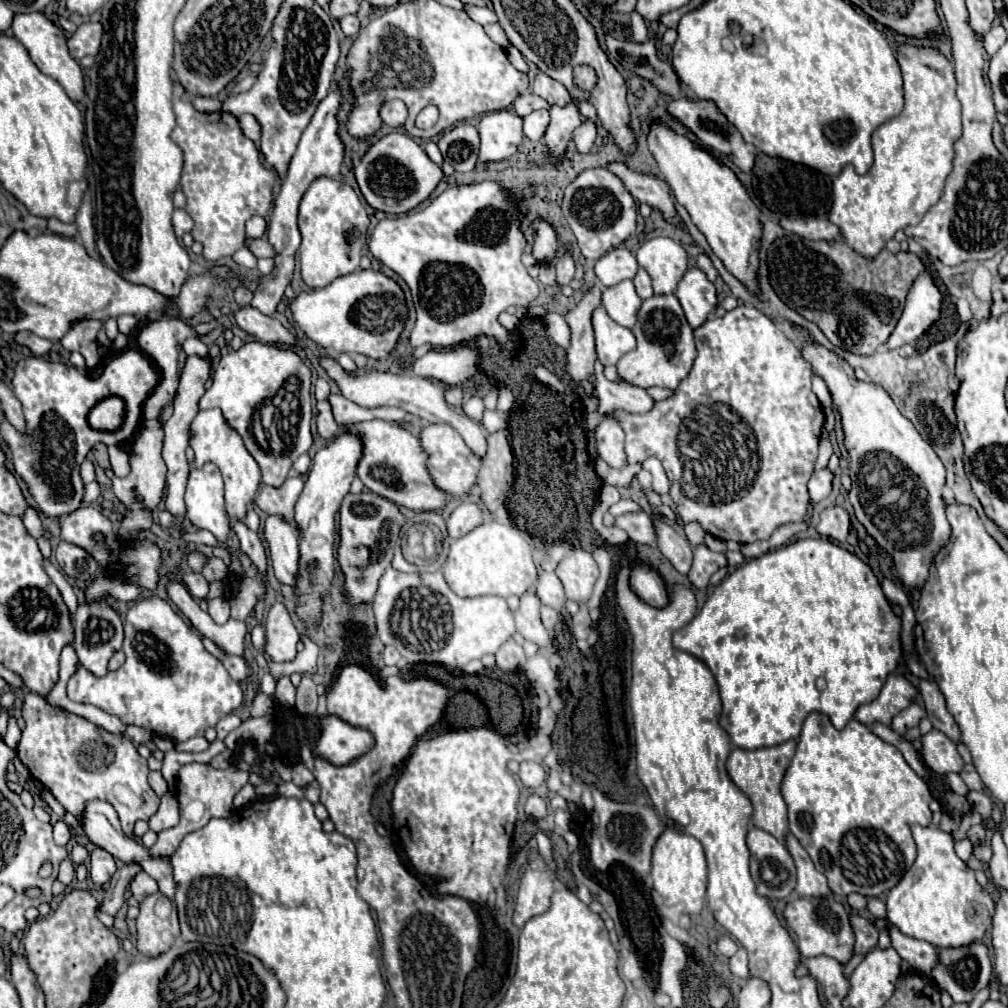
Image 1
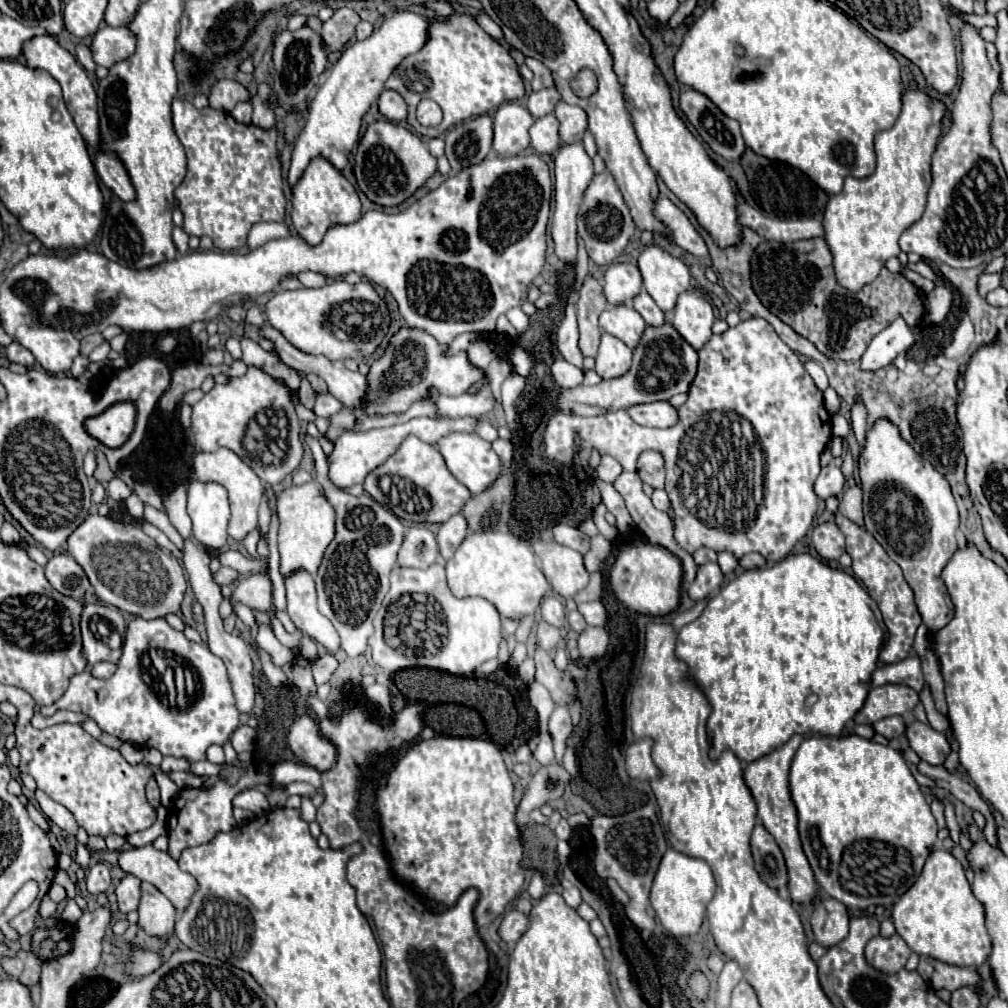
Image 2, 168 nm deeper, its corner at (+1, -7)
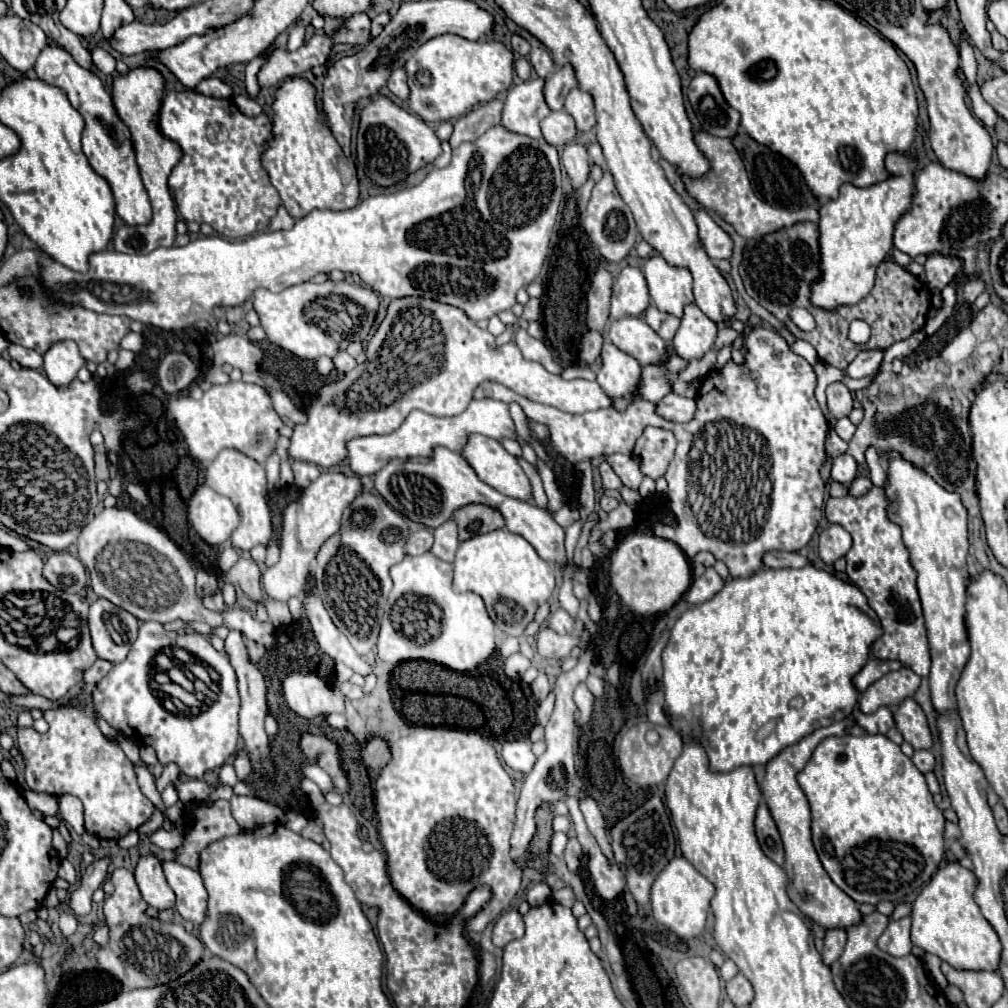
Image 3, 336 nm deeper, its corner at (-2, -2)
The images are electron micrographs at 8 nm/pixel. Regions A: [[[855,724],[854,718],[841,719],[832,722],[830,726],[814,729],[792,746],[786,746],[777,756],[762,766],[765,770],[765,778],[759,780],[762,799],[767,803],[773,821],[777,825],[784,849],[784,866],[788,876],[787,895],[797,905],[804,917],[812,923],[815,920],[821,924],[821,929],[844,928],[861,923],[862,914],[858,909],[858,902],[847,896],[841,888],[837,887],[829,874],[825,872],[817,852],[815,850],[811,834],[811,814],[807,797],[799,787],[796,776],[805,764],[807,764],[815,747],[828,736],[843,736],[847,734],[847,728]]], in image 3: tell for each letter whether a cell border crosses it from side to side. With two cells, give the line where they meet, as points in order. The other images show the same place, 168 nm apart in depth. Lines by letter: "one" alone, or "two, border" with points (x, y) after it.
A: one

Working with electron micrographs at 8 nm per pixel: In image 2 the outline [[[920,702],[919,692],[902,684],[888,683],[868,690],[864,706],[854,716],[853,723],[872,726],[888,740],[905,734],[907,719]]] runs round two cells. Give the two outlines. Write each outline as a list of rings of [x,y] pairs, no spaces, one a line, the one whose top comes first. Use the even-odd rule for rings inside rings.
[[[888,683],[874,686],[868,690],[864,706],[854,716],[853,723],[872,726],[886,717],[908,717],[918,702],[919,692],[907,685]]]
[[[891,716],[885,719],[880,719],[877,723],[872,724],[872,729],[875,733],[880,733],[888,740],[898,738],[905,734],[907,719],[903,716]]]

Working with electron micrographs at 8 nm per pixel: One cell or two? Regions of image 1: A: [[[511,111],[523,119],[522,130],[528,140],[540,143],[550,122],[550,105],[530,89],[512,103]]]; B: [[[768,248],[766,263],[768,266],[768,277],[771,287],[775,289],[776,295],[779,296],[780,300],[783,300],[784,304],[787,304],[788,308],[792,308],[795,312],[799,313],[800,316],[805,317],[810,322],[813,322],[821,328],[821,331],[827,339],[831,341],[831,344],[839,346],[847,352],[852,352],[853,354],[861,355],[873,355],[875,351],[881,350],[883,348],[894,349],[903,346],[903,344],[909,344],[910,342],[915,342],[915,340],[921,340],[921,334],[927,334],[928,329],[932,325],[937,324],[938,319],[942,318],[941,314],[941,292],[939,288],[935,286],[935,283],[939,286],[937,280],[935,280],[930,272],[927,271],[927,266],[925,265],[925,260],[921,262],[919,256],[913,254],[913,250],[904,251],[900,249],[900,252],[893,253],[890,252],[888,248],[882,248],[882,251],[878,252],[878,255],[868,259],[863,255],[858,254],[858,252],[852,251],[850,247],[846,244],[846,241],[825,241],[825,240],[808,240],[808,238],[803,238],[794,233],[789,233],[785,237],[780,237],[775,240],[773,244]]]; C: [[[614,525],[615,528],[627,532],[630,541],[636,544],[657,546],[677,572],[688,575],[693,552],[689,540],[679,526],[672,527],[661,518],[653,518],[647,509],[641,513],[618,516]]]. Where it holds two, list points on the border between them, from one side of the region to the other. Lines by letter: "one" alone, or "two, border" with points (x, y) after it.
A: two, border (549, 109), (533, 110), (522, 118)
B: two, border (925, 269), (918, 274), (910, 285), (900, 316), (886, 339), (885, 347)
C: two, border (653, 518), (651, 522), (655, 528), (655, 543), (657, 545)

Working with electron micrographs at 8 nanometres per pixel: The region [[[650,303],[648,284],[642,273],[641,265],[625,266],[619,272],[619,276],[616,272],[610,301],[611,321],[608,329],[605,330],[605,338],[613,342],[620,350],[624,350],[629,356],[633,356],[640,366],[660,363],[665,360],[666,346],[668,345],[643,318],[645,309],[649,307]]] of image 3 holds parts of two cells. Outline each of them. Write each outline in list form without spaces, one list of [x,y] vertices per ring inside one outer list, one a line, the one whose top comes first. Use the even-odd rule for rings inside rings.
[[[641,265],[625,266],[619,276],[616,272],[610,301],[611,320],[625,316],[643,317],[650,303],[648,284]]]
[[[625,316],[612,319],[605,330],[605,338],[629,356],[633,356],[640,366],[665,360],[668,343],[658,336],[643,317]]]

